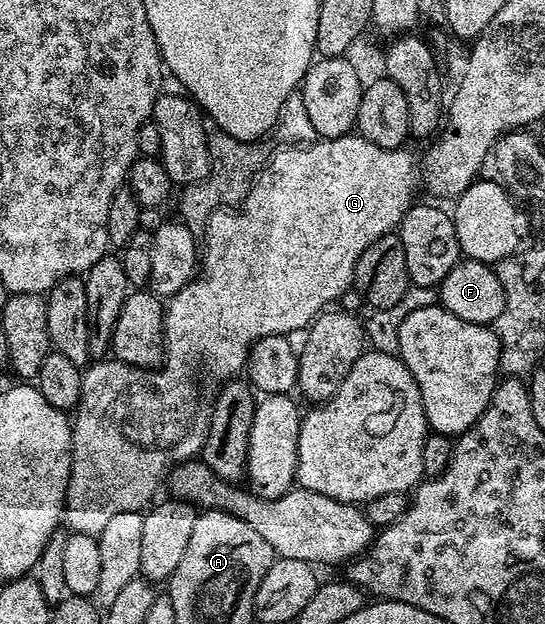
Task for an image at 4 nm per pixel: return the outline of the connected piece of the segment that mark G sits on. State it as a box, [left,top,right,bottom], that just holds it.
[63,135,418,535]

